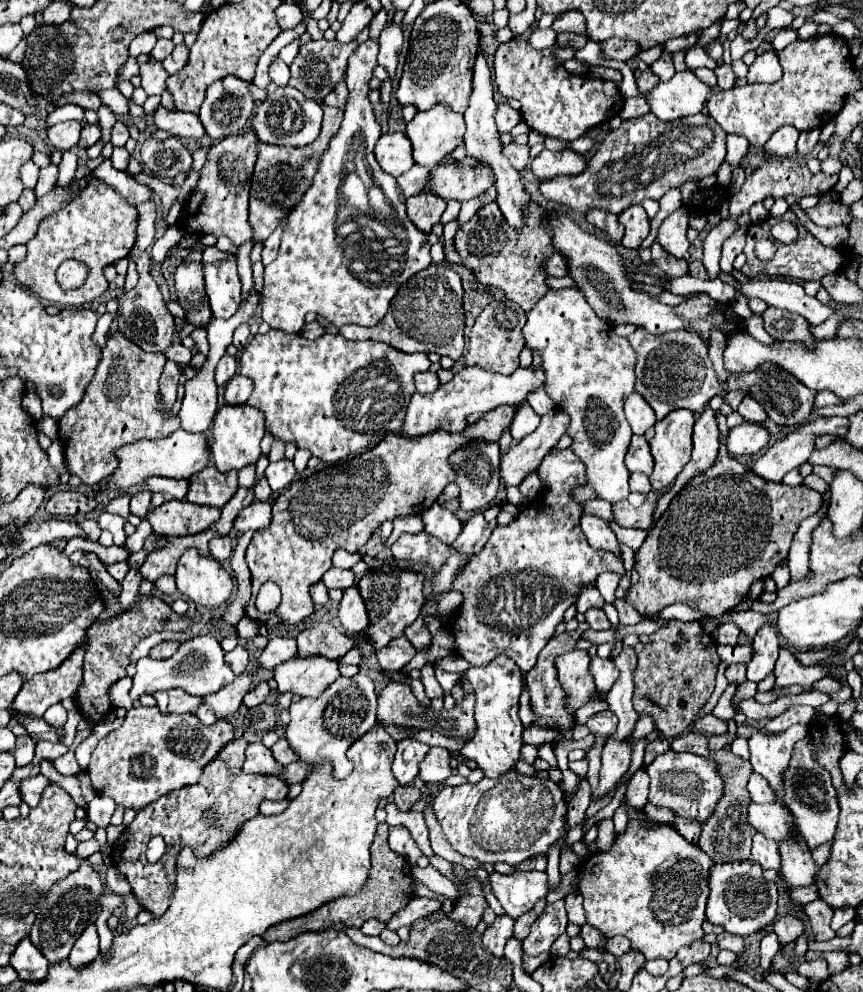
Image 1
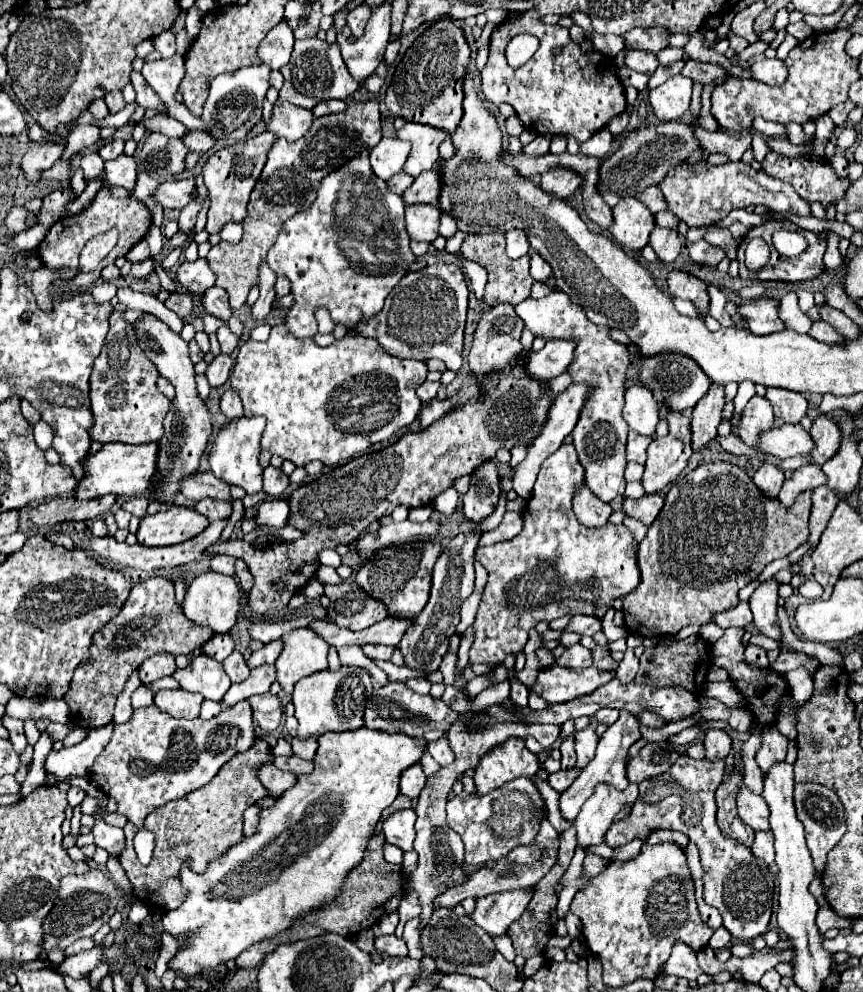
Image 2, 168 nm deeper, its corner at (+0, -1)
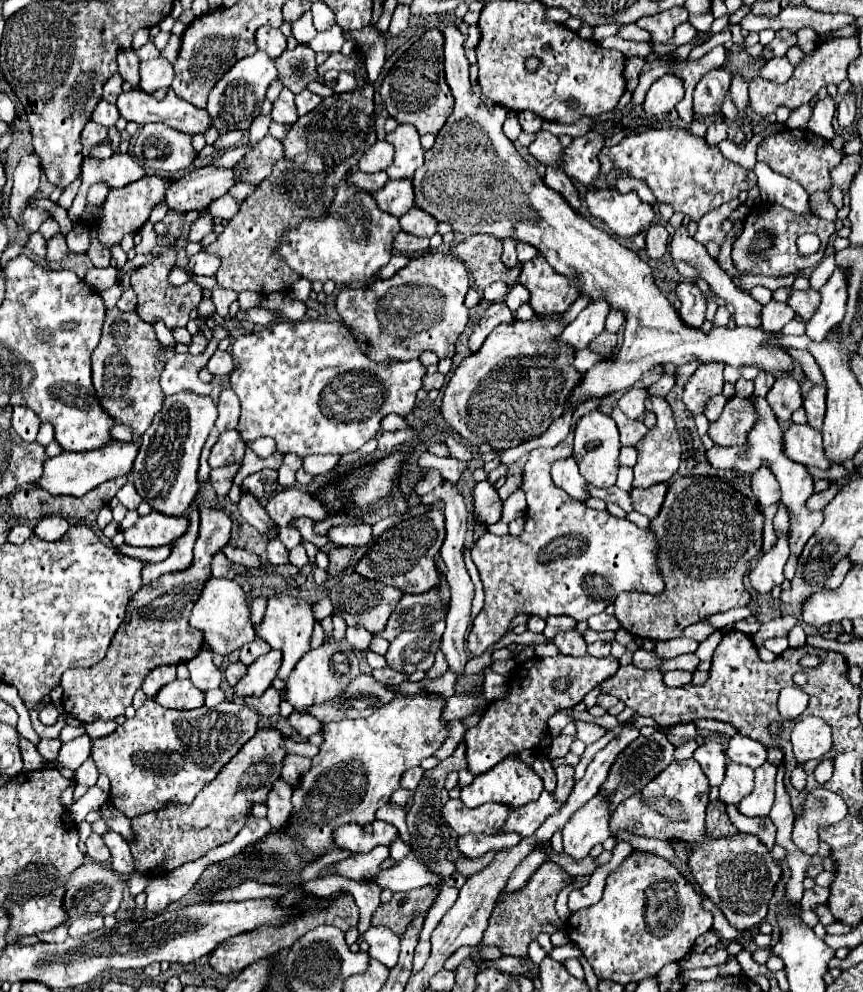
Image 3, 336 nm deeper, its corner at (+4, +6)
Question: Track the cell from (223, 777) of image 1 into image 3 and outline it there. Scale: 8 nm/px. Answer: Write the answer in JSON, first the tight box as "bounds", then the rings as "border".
{"bounds":[130,730,288,874],"border":[[[258,730],[256,736],[220,770],[220,774],[216,776],[214,782],[210,782],[190,806],[176,806],[170,804],[168,808],[162,808],[158,812],[148,812],[144,816],[136,816],[136,820],[132,818],[132,832],[136,836],[134,842],[130,842],[130,850],[132,856],[136,860],[136,870],[144,872],[144,874],[156,874],[160,868],[164,870],[174,870],[178,866],[182,866],[184,862],[202,858],[206,852],[210,852],[212,848],[230,842],[246,824],[246,818],[252,810],[254,804],[264,804],[268,792],[272,790],[272,784],[280,778],[280,768],[284,762],[284,756],[288,754],[284,748],[284,734],[280,730]]]}

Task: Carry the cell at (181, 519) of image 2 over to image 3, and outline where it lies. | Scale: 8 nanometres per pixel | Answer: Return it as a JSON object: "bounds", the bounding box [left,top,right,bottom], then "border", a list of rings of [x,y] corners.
{"bounds":[124,512,188,548],"border":[[[150,512],[148,516],[140,516],[138,522],[124,530],[124,542],[128,546],[146,546],[146,548],[156,548],[156,546],[166,546],[172,544],[176,538],[180,538],[188,528],[188,520],[184,516],[172,518],[164,516],[160,512]]]}

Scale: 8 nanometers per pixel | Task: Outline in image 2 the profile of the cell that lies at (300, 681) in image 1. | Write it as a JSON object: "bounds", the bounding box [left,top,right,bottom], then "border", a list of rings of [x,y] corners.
{"bounds":[276,629,328,695],"border":[[[302,629],[302,631],[290,631],[282,635],[284,651],[276,659],[276,681],[282,685],[282,689],[292,695],[294,685],[308,675],[314,675],[316,671],[328,669],[328,643],[320,639],[316,633]]]}

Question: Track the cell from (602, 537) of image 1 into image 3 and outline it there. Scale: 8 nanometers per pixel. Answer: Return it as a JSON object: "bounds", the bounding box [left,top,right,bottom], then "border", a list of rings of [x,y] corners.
{"bounds":[552,458,588,502],"border":[[[564,458],[564,460],[556,460],[552,464],[552,482],[562,488],[568,496],[584,502],[588,498],[588,490],[586,490],[586,480],[580,476],[578,472],[578,464],[574,458]]]}

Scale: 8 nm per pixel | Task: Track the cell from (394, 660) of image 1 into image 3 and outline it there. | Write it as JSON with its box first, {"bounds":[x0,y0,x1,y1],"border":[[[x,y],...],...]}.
{"bounds":[346,628,372,652],"border":[[[346,628],[346,640],[354,650],[366,652],[372,640],[372,634],[366,628]]]}

